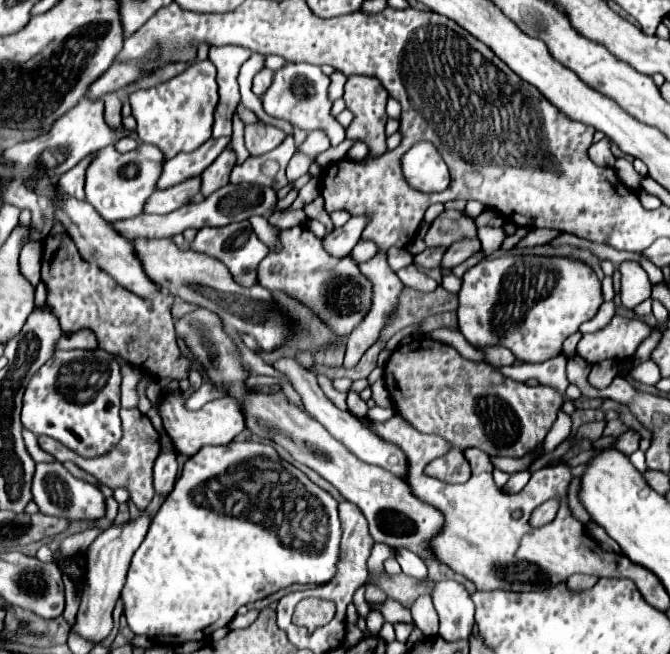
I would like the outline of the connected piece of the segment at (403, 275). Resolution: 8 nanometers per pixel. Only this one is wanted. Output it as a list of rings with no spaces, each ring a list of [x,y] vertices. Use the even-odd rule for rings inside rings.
[[[415,264],[403,268],[397,272],[397,276],[401,278],[401,282],[413,290],[419,290],[419,292],[433,292],[437,288],[437,282],[433,278],[429,278],[427,274],[423,274],[421,270],[415,268]]]

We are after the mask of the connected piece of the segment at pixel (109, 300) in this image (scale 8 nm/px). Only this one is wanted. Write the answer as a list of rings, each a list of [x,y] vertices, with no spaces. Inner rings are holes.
[[[63,232],[45,238],[41,280],[47,286],[45,304],[59,318],[61,330],[65,334],[91,328],[97,334],[99,348],[133,366],[139,366],[153,378],[173,378],[181,382],[189,376],[193,364],[181,354],[177,346],[177,334],[171,318],[171,294],[157,292],[151,298],[141,298],[129,292],[127,288],[119,286],[105,270],[83,260],[71,238],[67,238]]]

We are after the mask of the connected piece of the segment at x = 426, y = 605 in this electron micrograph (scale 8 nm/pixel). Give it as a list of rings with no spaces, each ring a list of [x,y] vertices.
[[[421,596],[413,602],[411,606],[413,622],[415,626],[425,634],[425,636],[435,636],[437,634],[437,614],[431,602],[431,596]]]

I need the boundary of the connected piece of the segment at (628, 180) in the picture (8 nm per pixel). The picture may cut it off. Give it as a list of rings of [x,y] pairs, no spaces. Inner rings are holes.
[[[617,158],[617,162],[615,162],[615,172],[617,172],[619,180],[625,182],[627,188],[631,188],[631,190],[639,190],[639,188],[641,188],[639,182],[641,182],[643,176],[639,176],[639,174],[635,172],[633,164],[631,164],[627,158]]]

